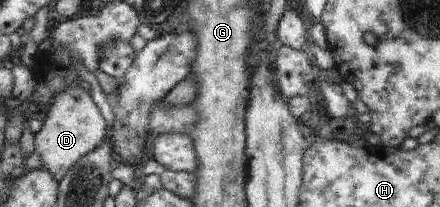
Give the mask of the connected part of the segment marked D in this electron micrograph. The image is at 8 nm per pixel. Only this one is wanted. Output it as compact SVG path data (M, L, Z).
M72 80L63 92L54 95L48 103L51 104L50 109L41 130L35 134L35 152L42 159L42 168L48 169L59 182L81 156L98 148L108 138L108 126L92 101L87 86L79 80Z

